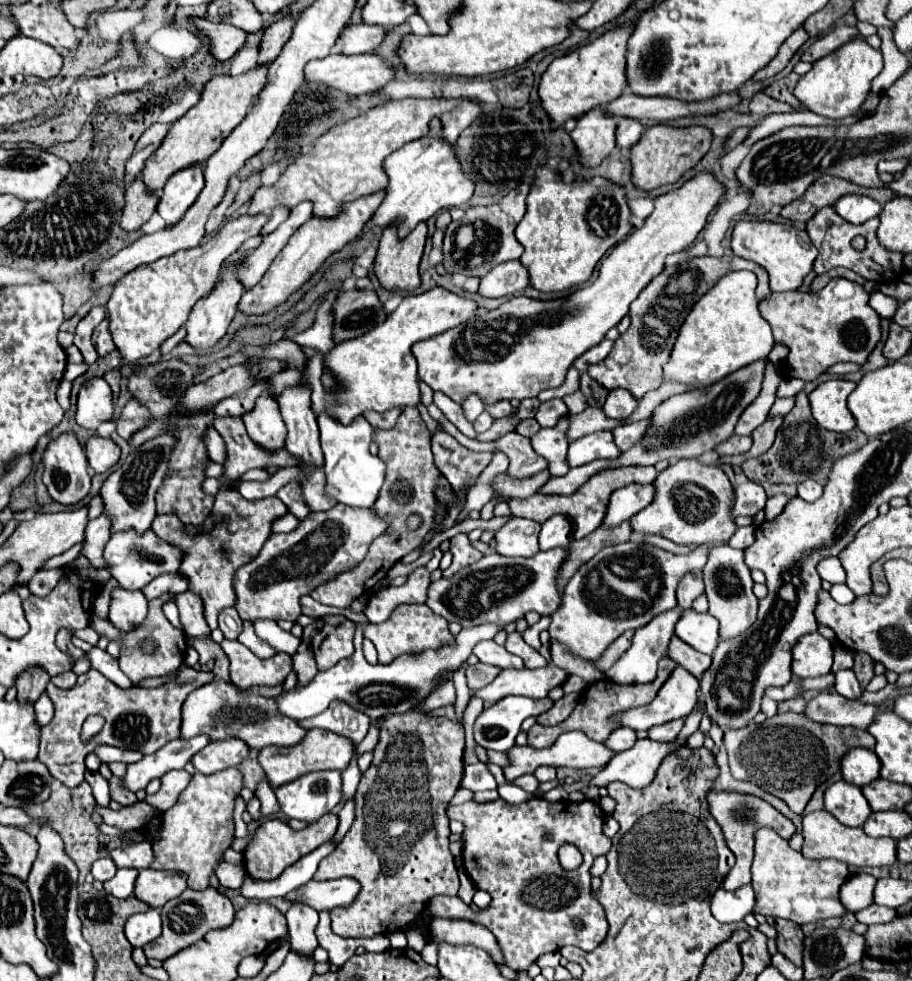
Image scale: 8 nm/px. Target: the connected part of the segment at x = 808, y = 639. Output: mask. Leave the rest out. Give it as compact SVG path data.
M820 632L802 636L792 648L792 672L798 678L816 678L832 672L832 642Z

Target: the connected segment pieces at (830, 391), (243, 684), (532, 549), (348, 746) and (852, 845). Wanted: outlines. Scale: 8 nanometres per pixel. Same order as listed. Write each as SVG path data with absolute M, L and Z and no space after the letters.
M840 378L822 382L814 392L808 394L814 420L826 430L834 430L834 432L852 430L856 422L846 406L846 398L854 388L856 388L854 382Z
M222 640L220 646L230 658L230 678L242 690L252 686L284 684L286 676L292 670L292 660L288 654L280 652L274 658L262 660L238 640Z
M512 516L496 534L496 552L502 556L534 556L538 552L540 524Z
M314 728L314 730L308 730L308 734L296 746L288 746L288 748L266 746L266 748L262 748L258 760L260 760L260 766L264 768L264 772L270 780L270 786L278 788L290 780L296 780L298 776L302 776L306 772L343 771L350 764L352 754L354 754L354 742L352 740L348 740L340 734L334 734L334 732L324 732L320 728Z
M826 810L804 814L802 824L802 856L806 858L836 858L852 866L892 866L896 864L896 840L892 838L870 838L862 828L848 828L834 820Z

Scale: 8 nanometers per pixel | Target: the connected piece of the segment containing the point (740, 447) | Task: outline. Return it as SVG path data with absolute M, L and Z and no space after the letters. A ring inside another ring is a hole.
M732 436L728 438L726 442L718 444L716 446L716 452L720 456L732 456L732 454L742 454L742 452L748 452L752 446L752 438L750 436Z

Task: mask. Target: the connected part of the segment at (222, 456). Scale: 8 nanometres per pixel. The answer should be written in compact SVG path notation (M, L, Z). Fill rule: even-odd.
M208 430L206 446L210 450L210 458L214 462L218 462L218 464L224 464L224 460L226 460L226 444L224 444L224 440L220 438L220 434L216 430Z

